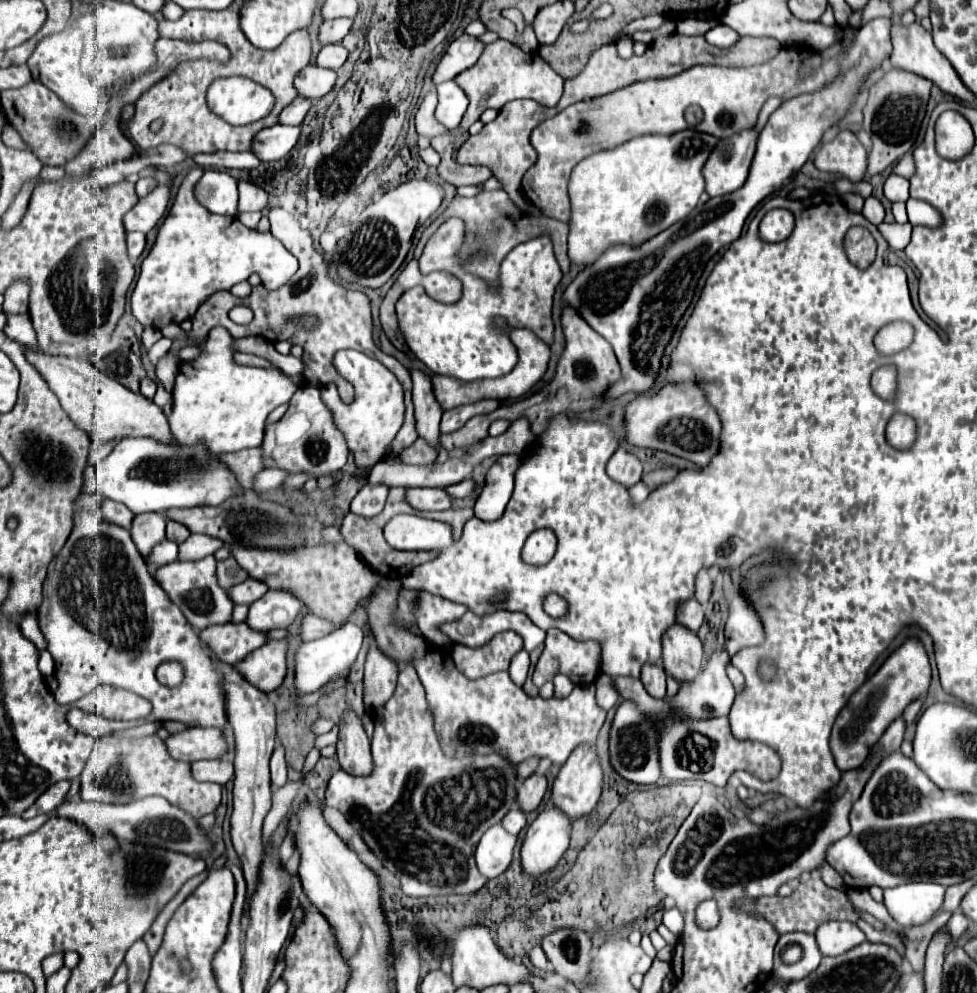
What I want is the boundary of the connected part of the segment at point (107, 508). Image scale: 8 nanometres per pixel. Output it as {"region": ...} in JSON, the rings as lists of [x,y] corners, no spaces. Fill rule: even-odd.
{"region":[[[110,500],[102,502],[102,514],[104,514],[106,522],[122,526],[122,528],[130,528],[130,524],[134,520],[134,514],[126,506],[122,506],[118,502],[110,502]]]}

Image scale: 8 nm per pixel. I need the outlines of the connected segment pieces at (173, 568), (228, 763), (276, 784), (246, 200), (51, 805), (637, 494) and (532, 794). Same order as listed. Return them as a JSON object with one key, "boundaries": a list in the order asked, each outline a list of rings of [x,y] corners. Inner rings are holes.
{"boundaries":[[[[206,556],[206,558],[196,560],[196,562],[182,562],[182,560],[178,560],[178,562],[172,562],[170,566],[158,568],[158,574],[154,574],[158,584],[168,594],[168,598],[182,610],[186,620],[196,630],[204,630],[204,628],[214,626],[214,624],[228,624],[228,622],[232,622],[232,610],[234,610],[236,604],[232,602],[230,594],[218,584],[216,564],[218,562],[216,562],[214,556]]],[[[230,758],[198,760],[198,762],[192,762],[192,774],[194,778],[198,778],[198,782],[226,784],[234,776],[234,764]]],[[[278,744],[270,763],[270,778],[272,789],[278,789],[286,784],[286,760],[284,760],[284,748]]],[[[240,182],[238,184],[238,194],[240,194],[238,214],[244,214],[244,212],[260,212],[268,204],[268,194],[262,188],[258,188],[256,184]]],[[[62,780],[62,782],[56,782],[54,786],[50,786],[36,802],[34,806],[30,806],[26,812],[24,812],[24,818],[34,818],[34,816],[40,816],[40,814],[50,814],[52,810],[56,810],[58,806],[62,806],[68,798],[68,790],[70,790],[70,782]]],[[[640,480],[638,483],[633,485],[629,489],[629,494],[630,494],[630,498],[632,500],[632,503],[638,504],[639,502],[644,501],[648,497],[649,490],[645,486],[645,484],[642,482],[642,480]]],[[[532,774],[524,780],[524,784],[520,784],[518,794],[520,794],[520,806],[526,812],[532,812],[538,808],[538,804],[542,802],[544,794],[548,790],[548,780],[544,774]]]]}

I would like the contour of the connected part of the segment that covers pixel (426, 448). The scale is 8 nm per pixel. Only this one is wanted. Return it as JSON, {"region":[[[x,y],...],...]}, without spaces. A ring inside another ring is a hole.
{"region":[[[418,438],[412,446],[408,446],[398,454],[398,460],[410,464],[424,464],[424,462],[434,462],[436,456],[438,456],[436,448],[432,448],[424,438]]]}

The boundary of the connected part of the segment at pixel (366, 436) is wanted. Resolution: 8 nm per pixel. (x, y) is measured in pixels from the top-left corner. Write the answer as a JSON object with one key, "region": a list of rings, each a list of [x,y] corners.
{"region":[[[340,350],[334,356],[334,366],[338,372],[354,386],[356,396],[352,404],[342,404],[336,386],[322,386],[322,400],[334,414],[336,426],[344,432],[348,448],[356,456],[360,468],[372,468],[384,458],[386,446],[394,440],[398,430],[404,424],[405,403],[404,390],[396,376],[376,359],[370,358],[356,350]]]}

